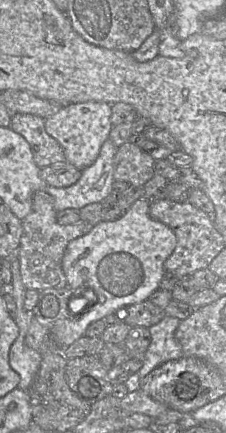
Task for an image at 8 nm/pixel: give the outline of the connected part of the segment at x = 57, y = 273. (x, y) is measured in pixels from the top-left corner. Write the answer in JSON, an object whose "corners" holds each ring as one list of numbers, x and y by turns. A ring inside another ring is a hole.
{"corners":[[45,191,33,196,30,213,22,220,22,236,17,250,22,283,26,290,41,291,67,287,62,268,62,260,69,242,89,233,95,225,79,222,72,225,60,225,53,198]]}

